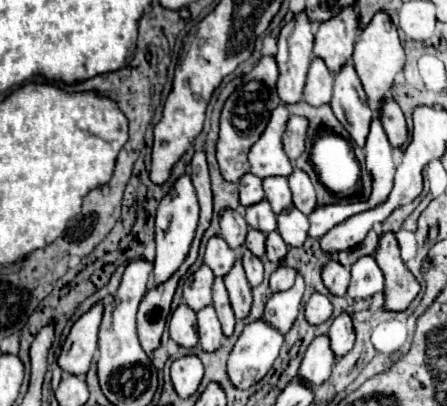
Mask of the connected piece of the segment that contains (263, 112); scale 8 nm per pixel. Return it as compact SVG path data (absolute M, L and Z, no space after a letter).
M262 56L258 64L246 76L242 76L242 84L230 94L230 98L222 108L216 158L222 176L230 182L238 182L240 176L248 172L248 160L246 160L248 148L252 148L252 144L260 138L270 120L270 112L280 104L280 98L276 94L276 80L278 80L278 64L274 56Z

